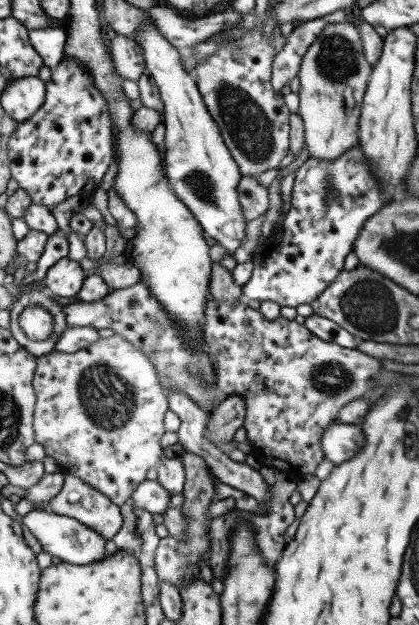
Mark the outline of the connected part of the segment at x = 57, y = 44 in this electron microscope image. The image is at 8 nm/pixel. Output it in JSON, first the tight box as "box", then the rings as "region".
{"box":[27,27,67,68],"region":[[[44,27],[27,30],[30,46],[40,55],[45,67],[54,68],[63,59],[63,48],[67,36],[64,27]]]}

